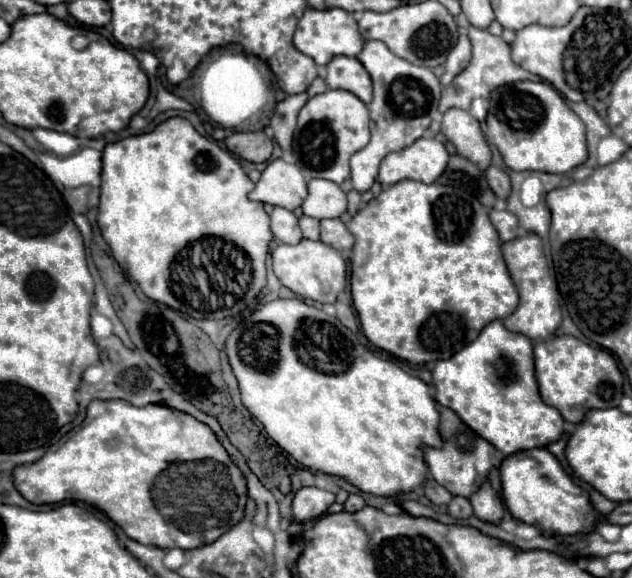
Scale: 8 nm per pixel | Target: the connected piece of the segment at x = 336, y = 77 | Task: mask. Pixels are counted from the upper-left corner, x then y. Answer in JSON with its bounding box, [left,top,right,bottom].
[326,56,372,104]

